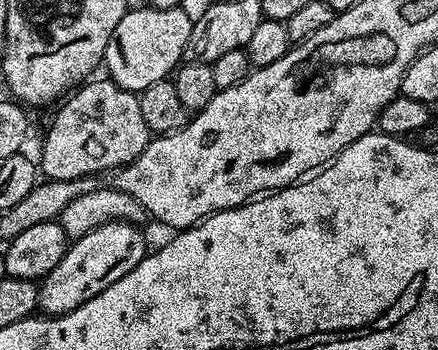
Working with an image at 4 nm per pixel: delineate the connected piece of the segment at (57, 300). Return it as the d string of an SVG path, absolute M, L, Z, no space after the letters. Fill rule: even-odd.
M112 221L75 238L65 248L62 259L54 271L50 271L39 282L41 314L60 317L64 313L82 307L94 295L106 291L110 283L118 283L144 256L144 237L135 224L128 221Z

